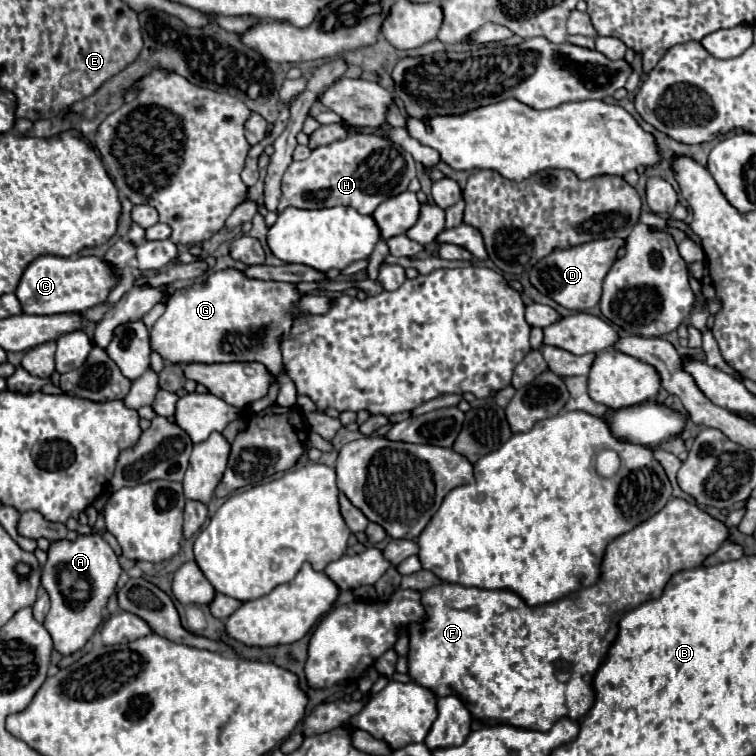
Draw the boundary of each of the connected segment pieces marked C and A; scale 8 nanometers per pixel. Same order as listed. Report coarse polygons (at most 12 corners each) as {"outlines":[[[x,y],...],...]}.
{"outlines":[[[38,256],[16,298],[24,314],[88,310],[118,282],[96,256]],[[100,534],[50,544],[42,586],[56,652],[92,638],[116,590]]]}

